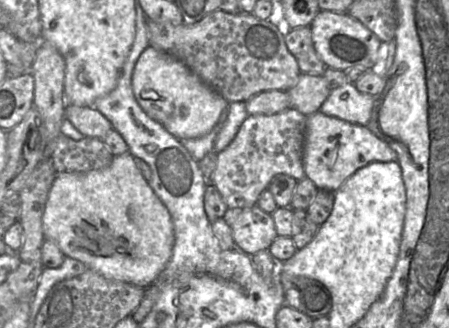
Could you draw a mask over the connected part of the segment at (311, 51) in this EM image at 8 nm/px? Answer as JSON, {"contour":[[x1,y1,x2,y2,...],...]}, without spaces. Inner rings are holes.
{"contour":[[310,26,285,29,284,40,302,74,324,74,327,67,314,47]]}

